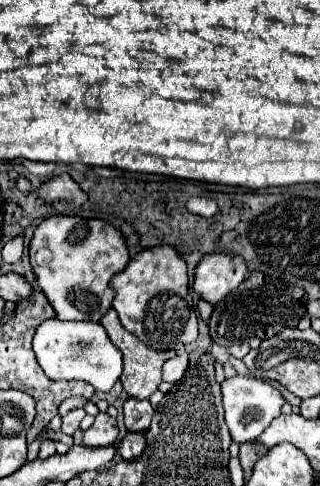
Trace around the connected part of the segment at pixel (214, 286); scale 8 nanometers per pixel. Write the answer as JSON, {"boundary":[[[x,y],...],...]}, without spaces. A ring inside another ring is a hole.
{"boundary":[[[208,254],[194,272],[194,292],[216,306],[244,282],[246,274],[248,270],[242,256]]]}

